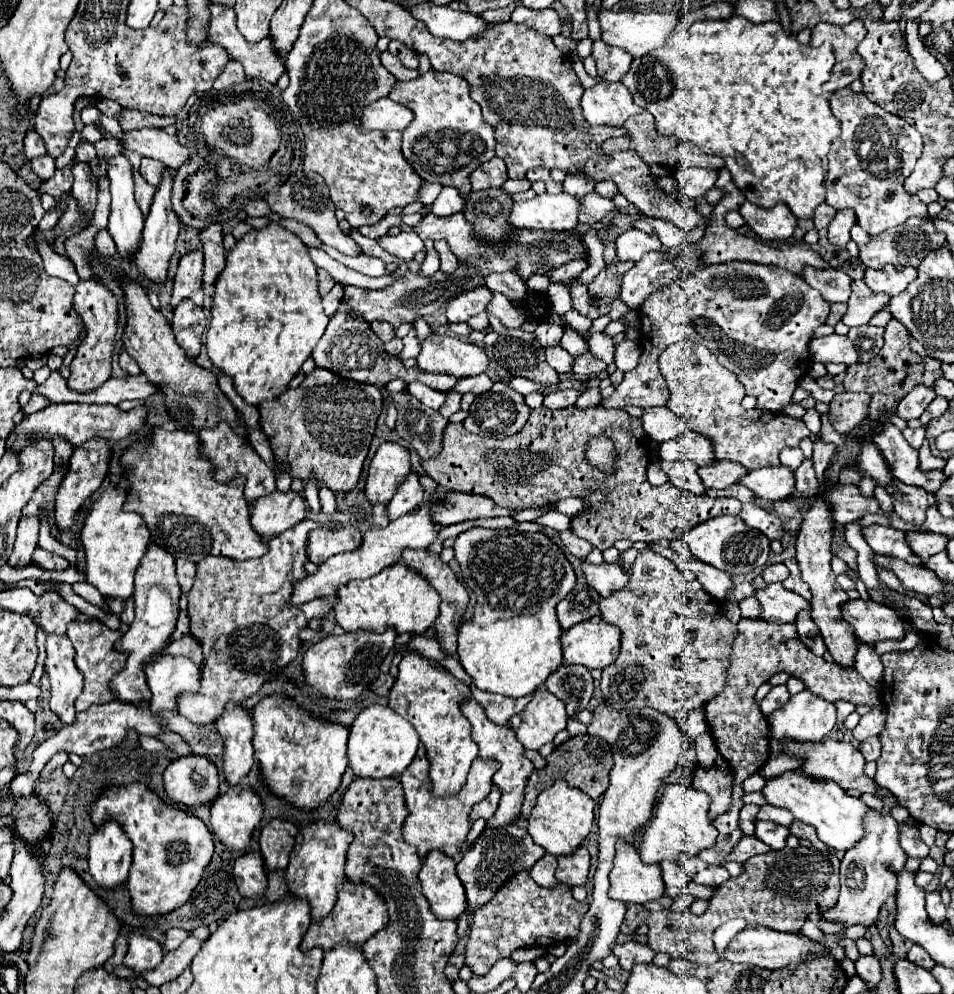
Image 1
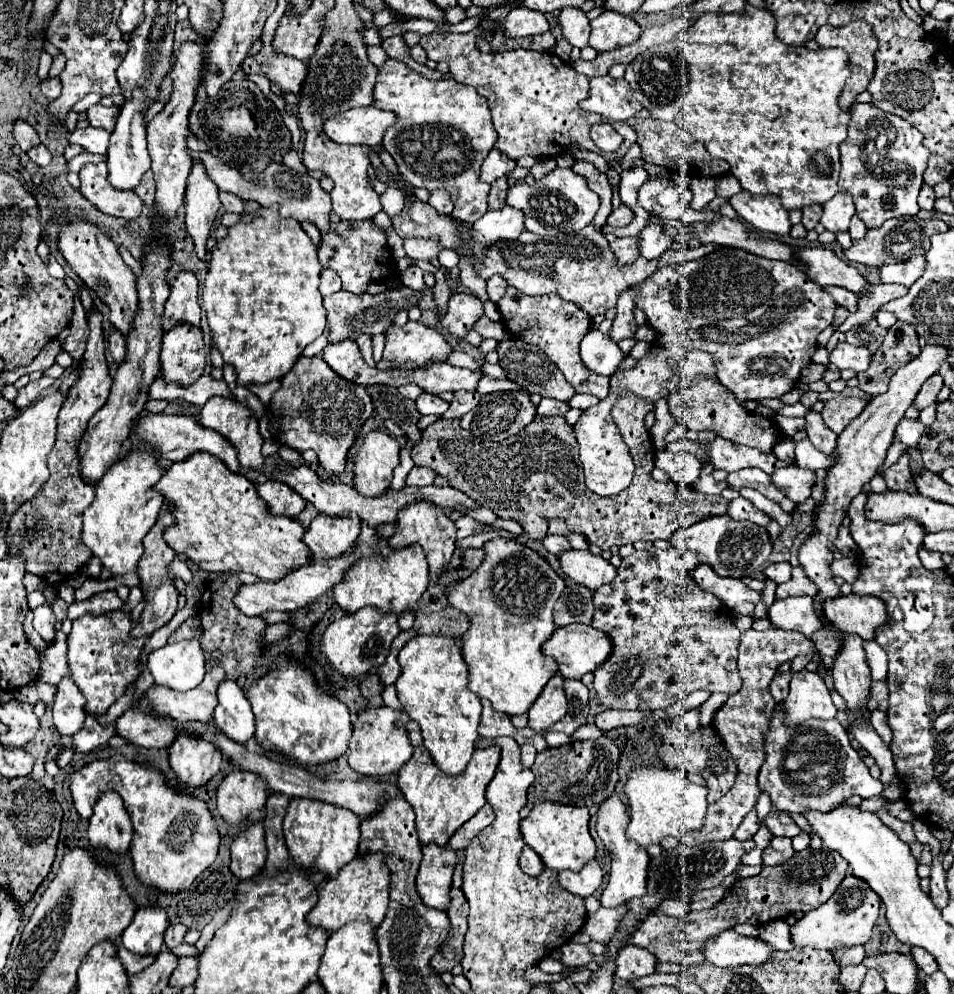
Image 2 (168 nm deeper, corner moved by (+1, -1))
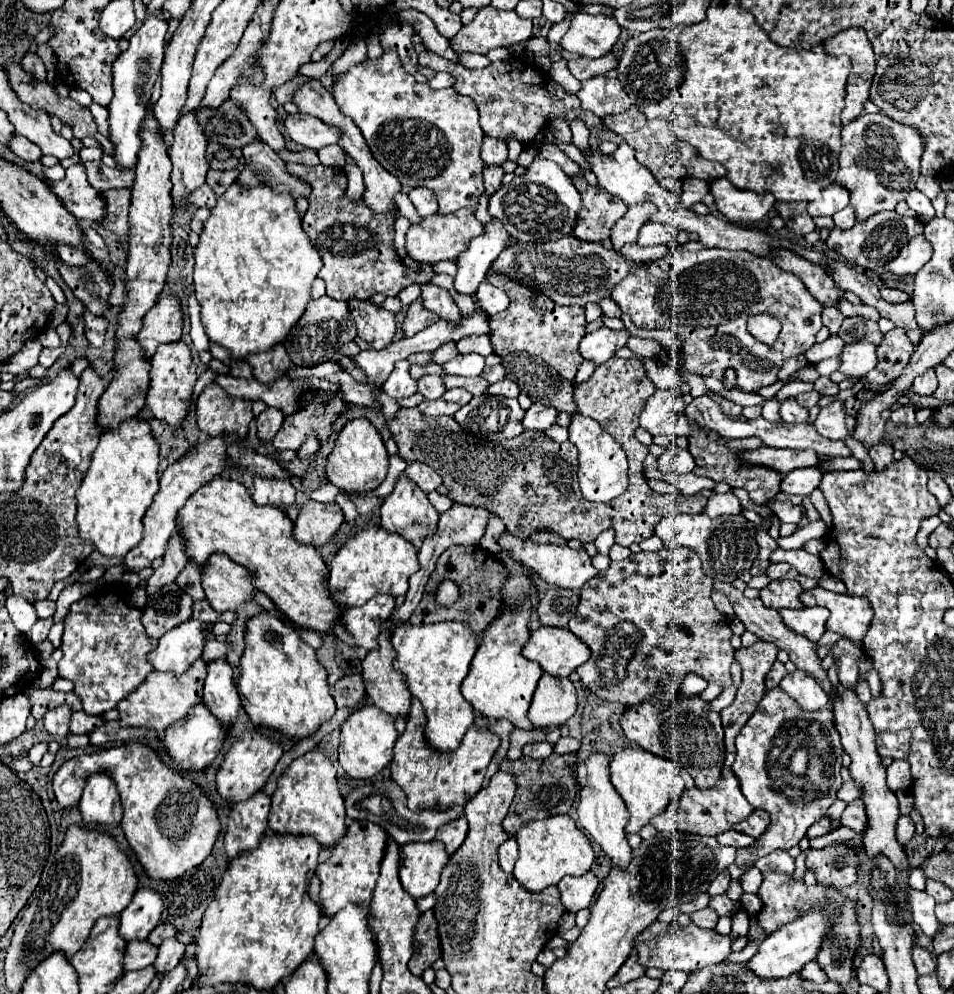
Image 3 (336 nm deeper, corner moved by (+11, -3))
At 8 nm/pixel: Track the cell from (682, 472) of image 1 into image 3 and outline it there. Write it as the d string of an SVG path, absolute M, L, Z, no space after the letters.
M672 443L660 457L658 457L658 467L664 475L668 473L690 473L694 469L694 459L688 453L688 449L678 447L676 443Z

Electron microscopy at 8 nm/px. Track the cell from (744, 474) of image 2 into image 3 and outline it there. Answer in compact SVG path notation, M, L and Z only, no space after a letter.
M784 501L784 503L770 503L768 505L782 523L800 523L802 519L802 507L800 505L794 505L790 501Z

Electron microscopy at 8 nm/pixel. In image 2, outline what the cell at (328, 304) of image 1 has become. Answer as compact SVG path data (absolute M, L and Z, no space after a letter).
M326 327L326 329L324 329L324 335L322 335L320 339L316 339L314 343L310 343L310 345L304 349L302 355L306 355L306 357L314 357L314 355L318 355L318 353L328 345L328 337L330 337L330 329Z

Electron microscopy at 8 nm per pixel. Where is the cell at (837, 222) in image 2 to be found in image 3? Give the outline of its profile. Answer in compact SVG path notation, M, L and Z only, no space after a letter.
M832 183L822 191L822 197L818 201L808 203L808 215L818 217L818 215L834 215L842 207L850 203L850 195L844 187Z

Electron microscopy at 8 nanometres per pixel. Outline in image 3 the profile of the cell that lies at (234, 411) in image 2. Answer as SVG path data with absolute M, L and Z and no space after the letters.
M210 383L196 401L198 427L206 435L236 433L244 437L252 421L252 401L228 395L220 385Z

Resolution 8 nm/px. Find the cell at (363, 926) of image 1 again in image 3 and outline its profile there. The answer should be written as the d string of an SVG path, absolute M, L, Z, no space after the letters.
M352 821L348 825L344 839L332 849L332 855L316 869L316 873L322 879L320 901L326 909L326 917L334 917L334 913L338 913L350 901L362 903L372 899L372 891L380 875L380 863L384 859L388 839L388 833L370 821Z

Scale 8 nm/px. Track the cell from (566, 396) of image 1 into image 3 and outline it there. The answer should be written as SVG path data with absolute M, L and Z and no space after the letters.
M534 403L526 411L522 425L528 431L546 431L548 427L552 427L556 423L556 417L558 417L558 411L554 411L552 407L546 407L542 403Z

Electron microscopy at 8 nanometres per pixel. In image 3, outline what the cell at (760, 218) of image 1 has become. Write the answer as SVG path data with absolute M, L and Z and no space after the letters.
M726 177L710 183L710 193L714 195L714 203L718 211L734 223L756 223L766 217L766 213L774 205L774 195L770 193L754 193L736 189Z

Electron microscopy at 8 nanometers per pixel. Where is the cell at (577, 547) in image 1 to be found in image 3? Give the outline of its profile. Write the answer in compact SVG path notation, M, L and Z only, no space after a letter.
M538 531L538 533L532 533L530 539L538 541L538 543L558 543L558 545L566 545L566 539L564 537L558 537L558 533L552 533L552 531Z

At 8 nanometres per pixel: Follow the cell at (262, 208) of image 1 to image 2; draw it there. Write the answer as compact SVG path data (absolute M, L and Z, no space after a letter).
M220 193L220 201L228 213L236 213L236 215L244 213L244 201L240 197L236 197L232 193Z

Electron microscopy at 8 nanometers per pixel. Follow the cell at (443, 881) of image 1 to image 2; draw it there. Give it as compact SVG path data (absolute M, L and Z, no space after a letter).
M438 845L422 847L422 865L416 877L416 889L428 907L438 911L448 909L456 859L458 855L454 849L438 849Z

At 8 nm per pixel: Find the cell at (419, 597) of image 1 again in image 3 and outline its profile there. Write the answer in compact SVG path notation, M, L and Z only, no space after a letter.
M370 527L358 531L336 551L330 563L328 585L334 593L334 601L346 607L358 607L378 593L388 593L394 597L406 595L408 579L418 569L420 563L416 557L416 547L410 545L410 541L406 541L398 533L388 533L380 527Z

